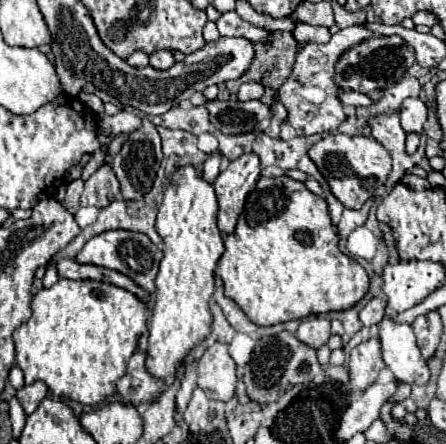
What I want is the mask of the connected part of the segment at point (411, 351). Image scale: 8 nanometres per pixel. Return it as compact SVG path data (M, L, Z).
M384 316L378 324L378 338L382 344L382 358L398 382L428 384L430 368L418 350L410 324L398 324L390 316Z

